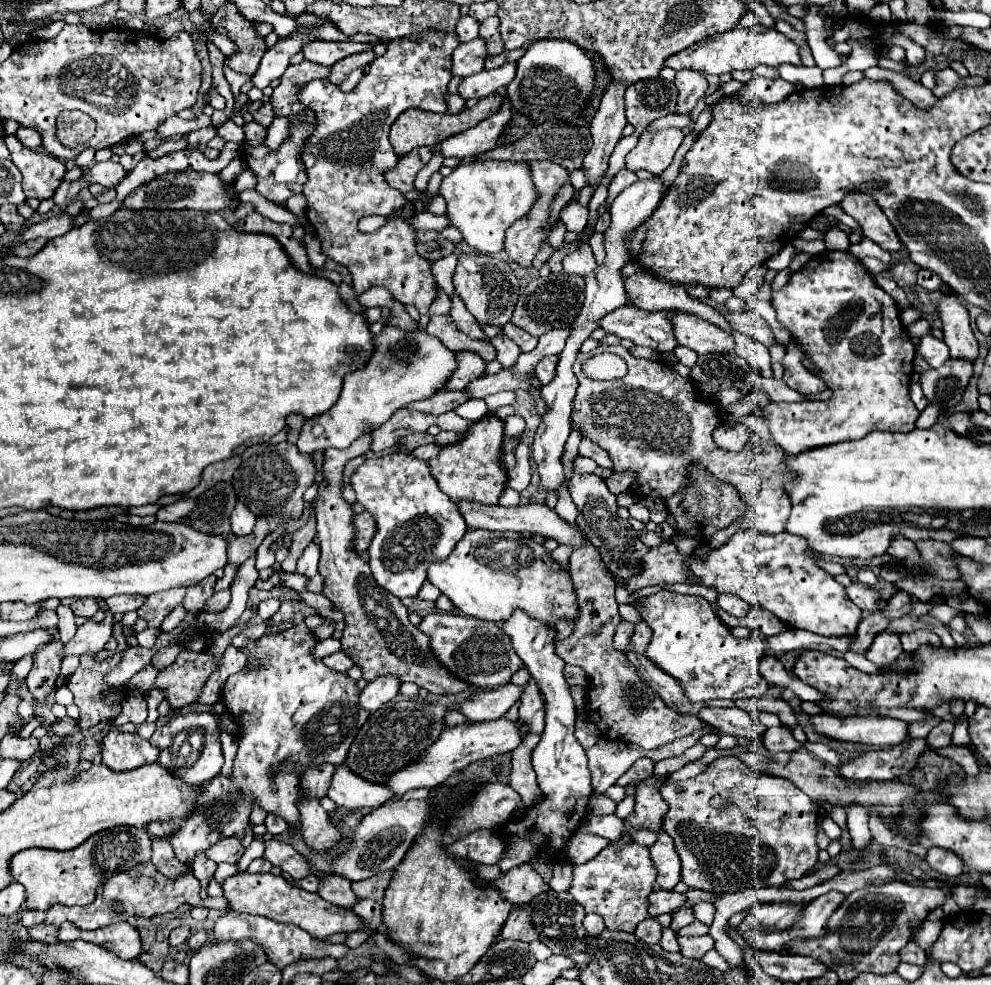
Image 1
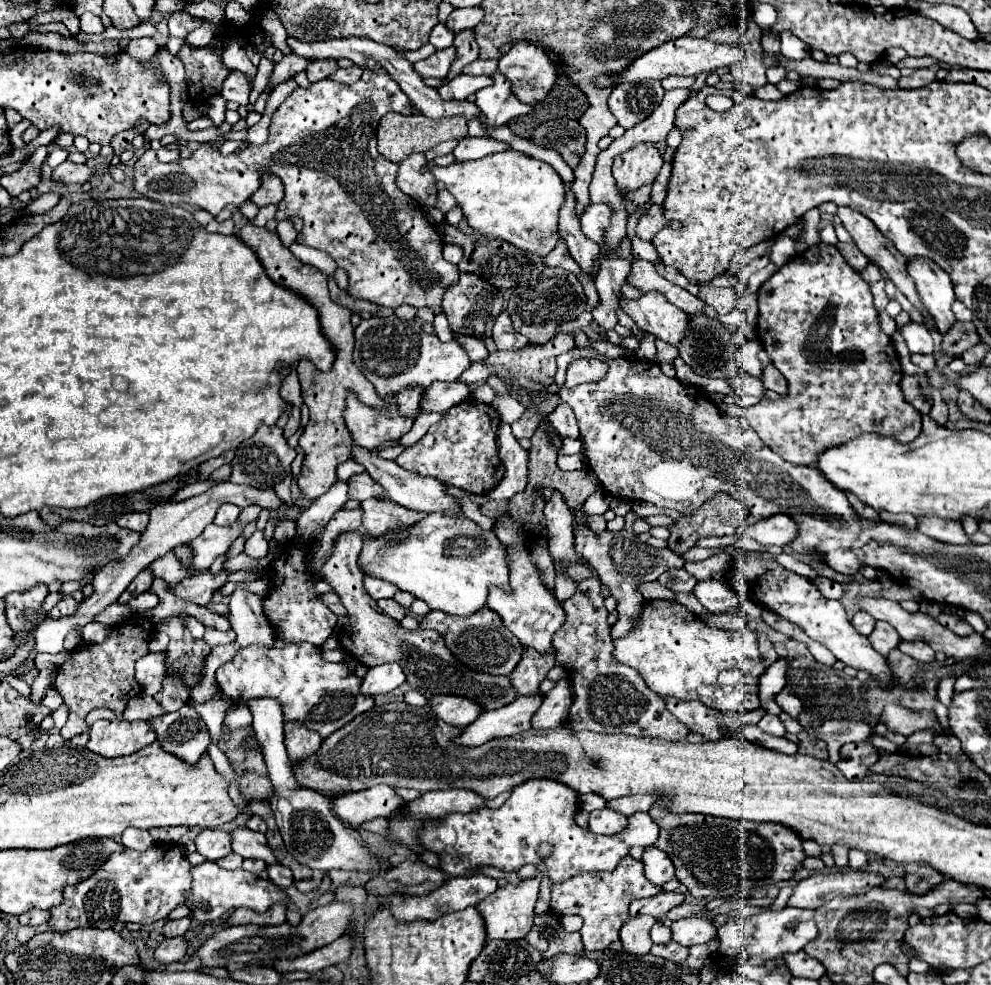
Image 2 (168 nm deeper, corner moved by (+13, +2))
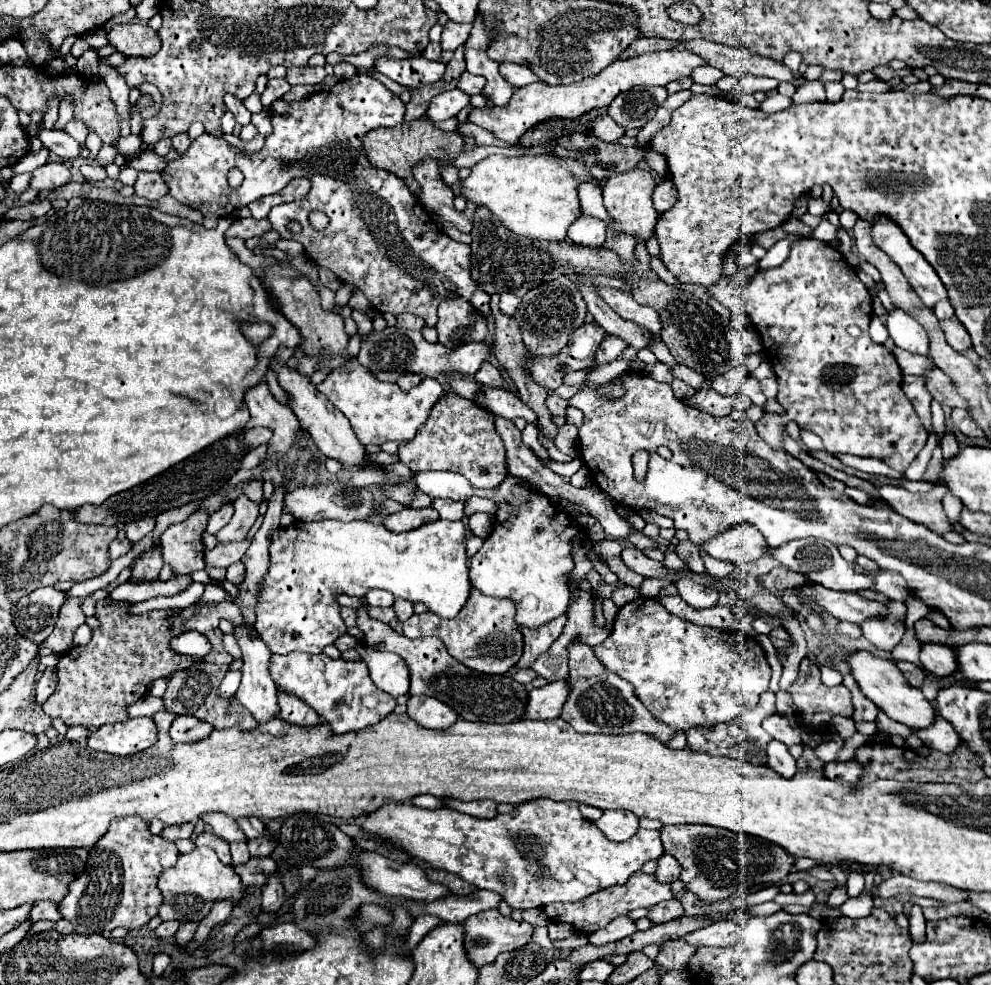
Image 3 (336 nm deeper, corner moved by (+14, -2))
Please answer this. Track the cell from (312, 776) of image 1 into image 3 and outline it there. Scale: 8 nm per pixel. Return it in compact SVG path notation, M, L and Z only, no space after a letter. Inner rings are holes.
M278 692L278 696L280 696L278 698L280 718L284 722L294 726L304 726L304 728L314 728L322 724L318 714L314 714L314 710L310 710L310 706L306 706L304 702L298 702L298 698L286 698L282 692Z

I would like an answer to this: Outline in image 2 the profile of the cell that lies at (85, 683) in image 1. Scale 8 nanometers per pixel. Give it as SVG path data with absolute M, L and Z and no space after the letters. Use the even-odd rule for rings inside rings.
M133 614L123 624L111 628L109 636L101 644L85 644L72 652L71 659L57 668L55 690L63 696L69 708L69 720L61 730L65 740L87 730L85 716L95 708L109 708L115 714L123 714L129 698L141 694L141 686L135 680L135 662L149 654L149 640L155 632L153 622L143 614Z

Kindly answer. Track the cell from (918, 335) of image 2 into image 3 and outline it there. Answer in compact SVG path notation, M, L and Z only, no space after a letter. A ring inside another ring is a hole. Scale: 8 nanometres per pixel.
M892 310L886 318L886 328L894 344L912 354L928 356L928 334L926 330L904 310Z

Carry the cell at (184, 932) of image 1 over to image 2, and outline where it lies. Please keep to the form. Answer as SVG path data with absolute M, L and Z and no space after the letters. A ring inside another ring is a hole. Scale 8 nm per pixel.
M189 916L179 918L179 920L169 920L169 922L165 922L165 926L163 926L163 934L165 934L167 938L181 936L181 934L185 934L185 932L189 930L189 924L191 924L191 918L189 918Z

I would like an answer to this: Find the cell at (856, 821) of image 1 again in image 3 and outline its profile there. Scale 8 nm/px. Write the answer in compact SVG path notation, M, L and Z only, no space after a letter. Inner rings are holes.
M850 872L848 874L848 882L846 882L846 888L848 888L848 896L858 896L862 890L864 890L864 874L860 872Z

